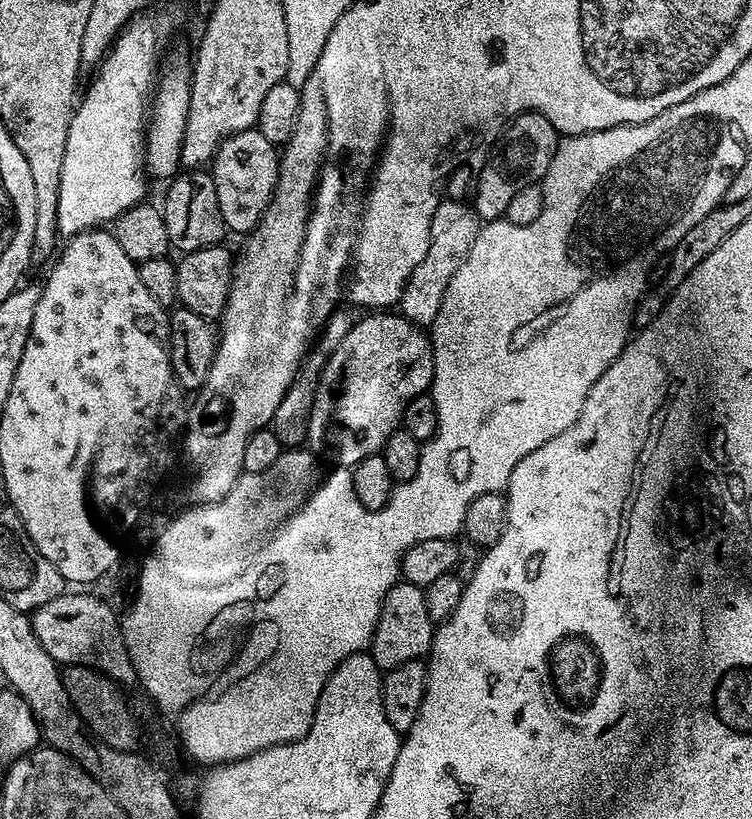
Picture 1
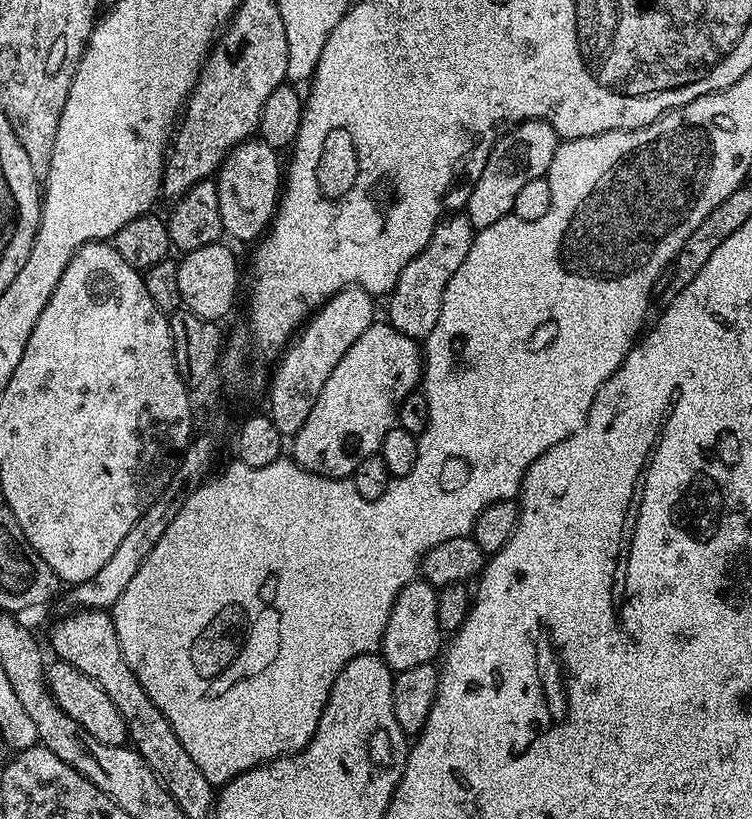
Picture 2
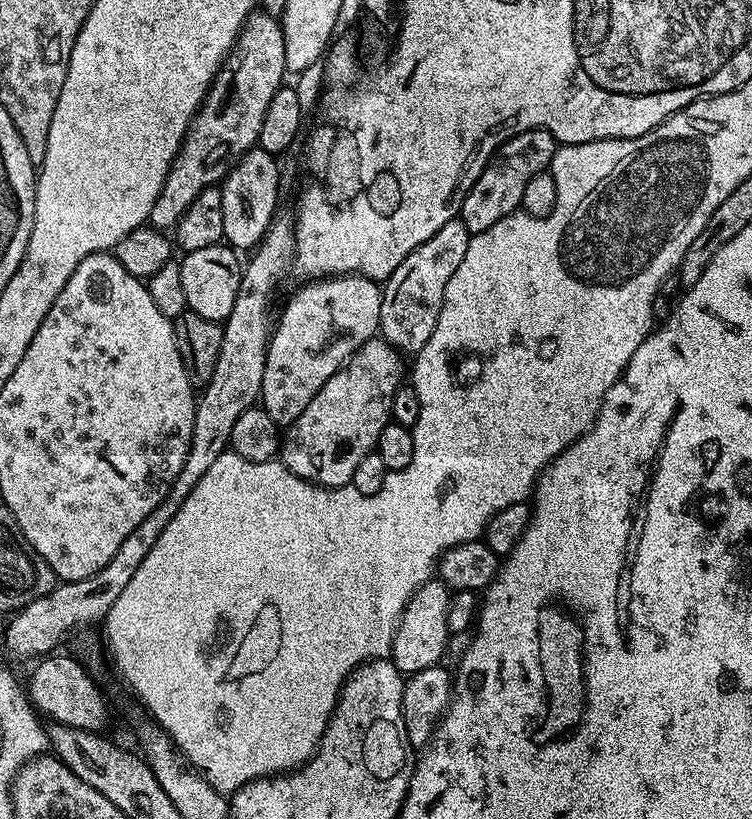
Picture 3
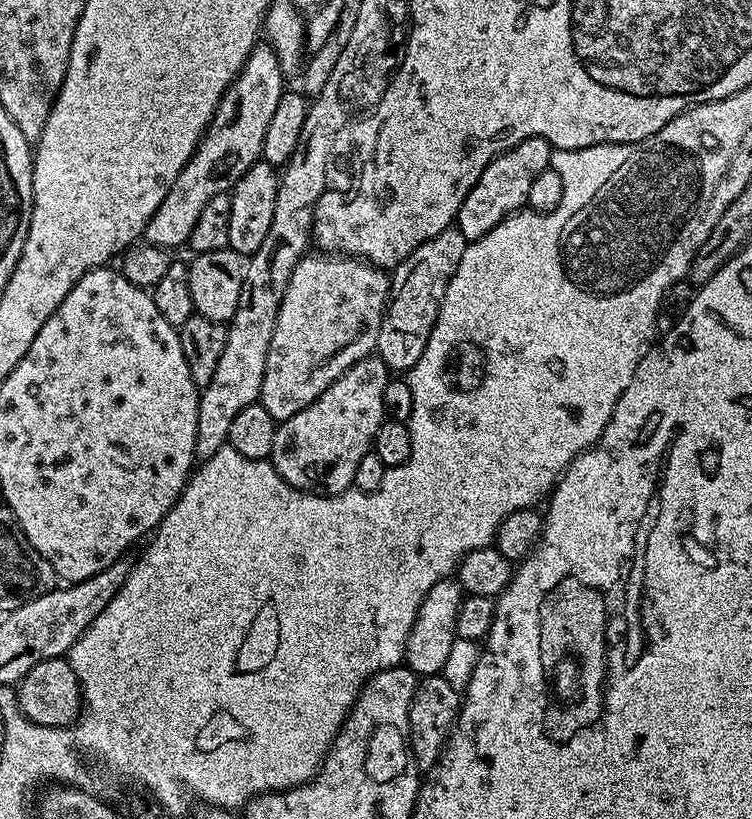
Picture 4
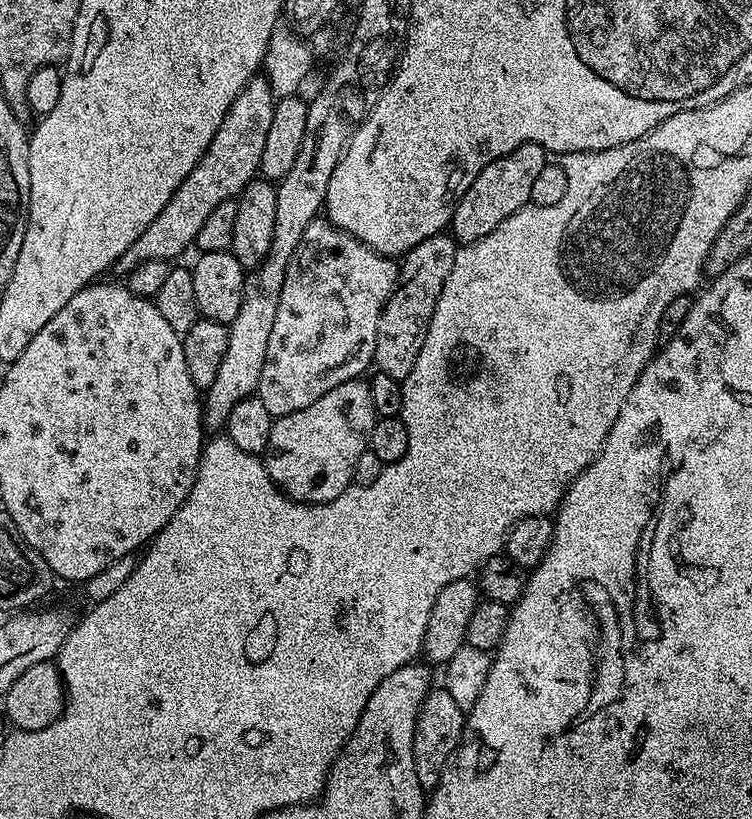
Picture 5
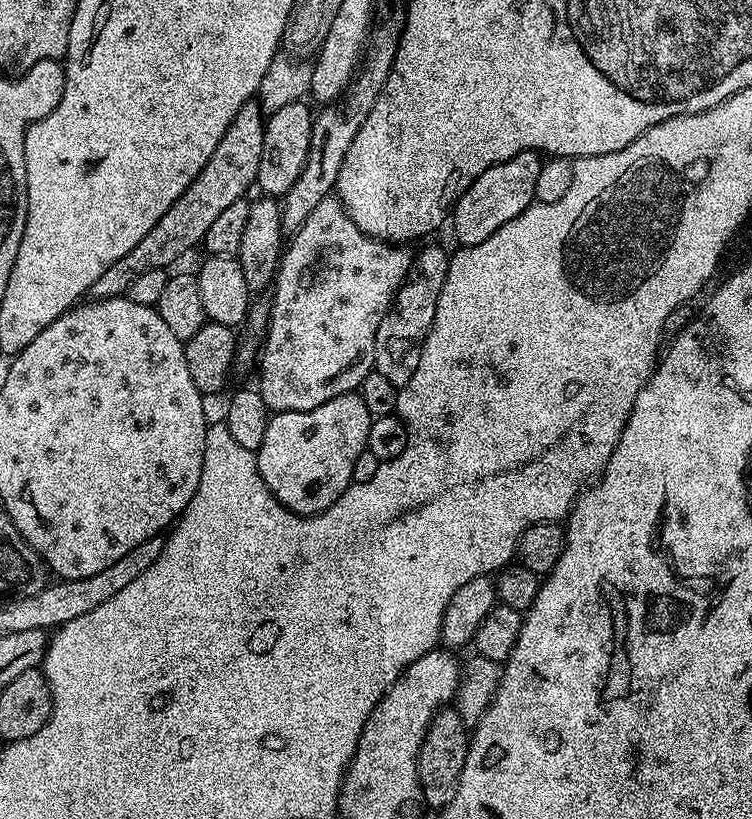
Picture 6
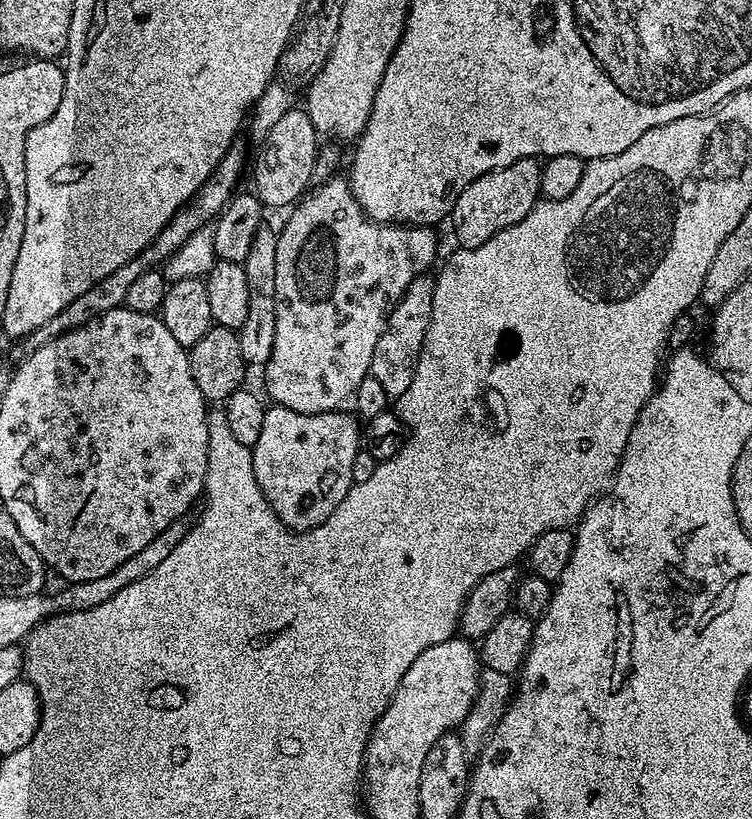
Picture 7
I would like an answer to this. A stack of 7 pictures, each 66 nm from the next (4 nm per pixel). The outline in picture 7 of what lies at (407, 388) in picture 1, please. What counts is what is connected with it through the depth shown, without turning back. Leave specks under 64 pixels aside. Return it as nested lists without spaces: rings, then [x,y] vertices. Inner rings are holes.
[[[272,406],[265,411],[262,435],[251,448],[254,478],[280,521],[294,532],[305,532],[326,522],[352,489],[352,467],[361,448],[362,428],[355,415],[347,416],[344,410],[302,414]]]

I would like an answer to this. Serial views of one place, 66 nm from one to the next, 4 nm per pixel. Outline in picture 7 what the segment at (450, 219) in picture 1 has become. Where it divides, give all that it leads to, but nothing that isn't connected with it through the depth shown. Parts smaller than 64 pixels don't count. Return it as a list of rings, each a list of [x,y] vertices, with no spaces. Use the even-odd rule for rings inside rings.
[[[425,274],[416,276],[410,286],[402,294],[402,298],[388,313],[388,321],[382,330],[382,338],[378,338],[378,346],[374,346],[374,358],[372,359],[371,375],[378,378],[379,384],[386,390],[389,398],[398,398],[406,394],[410,382],[414,382],[414,370],[418,366],[418,354],[424,345],[426,330],[430,326],[430,314],[434,310],[434,290],[436,289],[435,279],[431,275]]]

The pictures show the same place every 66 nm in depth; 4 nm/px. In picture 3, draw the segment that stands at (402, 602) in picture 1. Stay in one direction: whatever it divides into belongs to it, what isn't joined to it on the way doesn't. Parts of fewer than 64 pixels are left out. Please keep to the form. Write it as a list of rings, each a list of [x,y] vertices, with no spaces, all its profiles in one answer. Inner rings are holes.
[[[438,578],[426,583],[406,602],[404,613],[400,615],[394,630],[390,659],[399,672],[411,674],[418,670],[435,668],[441,663],[444,651],[448,648],[448,607],[452,601],[450,590]]]

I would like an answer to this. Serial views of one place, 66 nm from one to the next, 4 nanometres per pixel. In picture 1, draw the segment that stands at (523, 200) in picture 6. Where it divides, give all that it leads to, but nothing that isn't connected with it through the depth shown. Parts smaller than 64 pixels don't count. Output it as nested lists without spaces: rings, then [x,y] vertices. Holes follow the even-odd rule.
[[[523,112],[508,121],[504,131],[487,149],[488,157],[485,158],[484,165],[480,168],[480,177],[476,180],[474,207],[481,221],[501,219],[506,206],[510,206],[510,201],[514,194],[518,194],[518,190],[543,181],[546,170],[552,164],[557,143],[556,127],[540,112]]]

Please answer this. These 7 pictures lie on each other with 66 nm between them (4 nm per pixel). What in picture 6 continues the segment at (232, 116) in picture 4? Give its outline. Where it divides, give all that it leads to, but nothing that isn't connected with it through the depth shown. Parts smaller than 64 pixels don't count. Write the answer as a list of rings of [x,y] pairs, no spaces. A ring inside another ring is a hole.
[[[249,102],[242,106],[242,110],[238,110],[234,122],[230,122],[230,130],[222,134],[222,142],[218,142],[214,154],[210,154],[210,162],[202,166],[198,178],[190,182],[182,198],[178,198],[178,202],[174,202],[174,206],[170,206],[170,210],[166,210],[166,214],[158,218],[158,226],[153,226],[150,234],[146,234],[146,238],[142,238],[142,242],[138,242],[138,246],[134,246],[130,254],[118,258],[118,262],[114,262],[114,266],[108,267],[106,274],[102,274],[98,282],[94,282],[91,295],[95,299],[123,296],[127,293],[130,282],[134,282],[134,278],[139,278],[141,274],[146,274],[146,270],[171,269],[171,264],[178,263],[191,248],[199,249],[203,245],[206,230],[210,230],[210,225],[218,219],[218,214],[222,214],[226,206],[245,199],[244,191],[255,185],[258,162],[262,162],[265,119],[266,113],[259,103]]]

